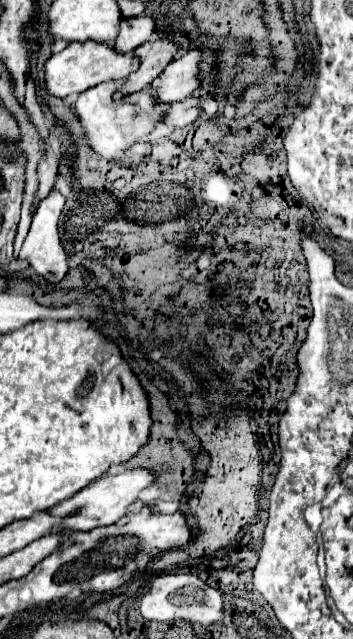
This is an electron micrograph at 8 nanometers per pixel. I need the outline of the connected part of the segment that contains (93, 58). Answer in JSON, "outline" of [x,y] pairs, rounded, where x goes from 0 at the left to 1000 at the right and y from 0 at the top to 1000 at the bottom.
{"outline":[[[204,66],[176,81],[147,85],[125,100],[125,131],[130,144],[153,153],[187,153],[204,147],[227,147],[283,128],[334,128],[363,116],[385,113],[391,100],[374,85],[329,85],[317,69],[227,69]]]}

